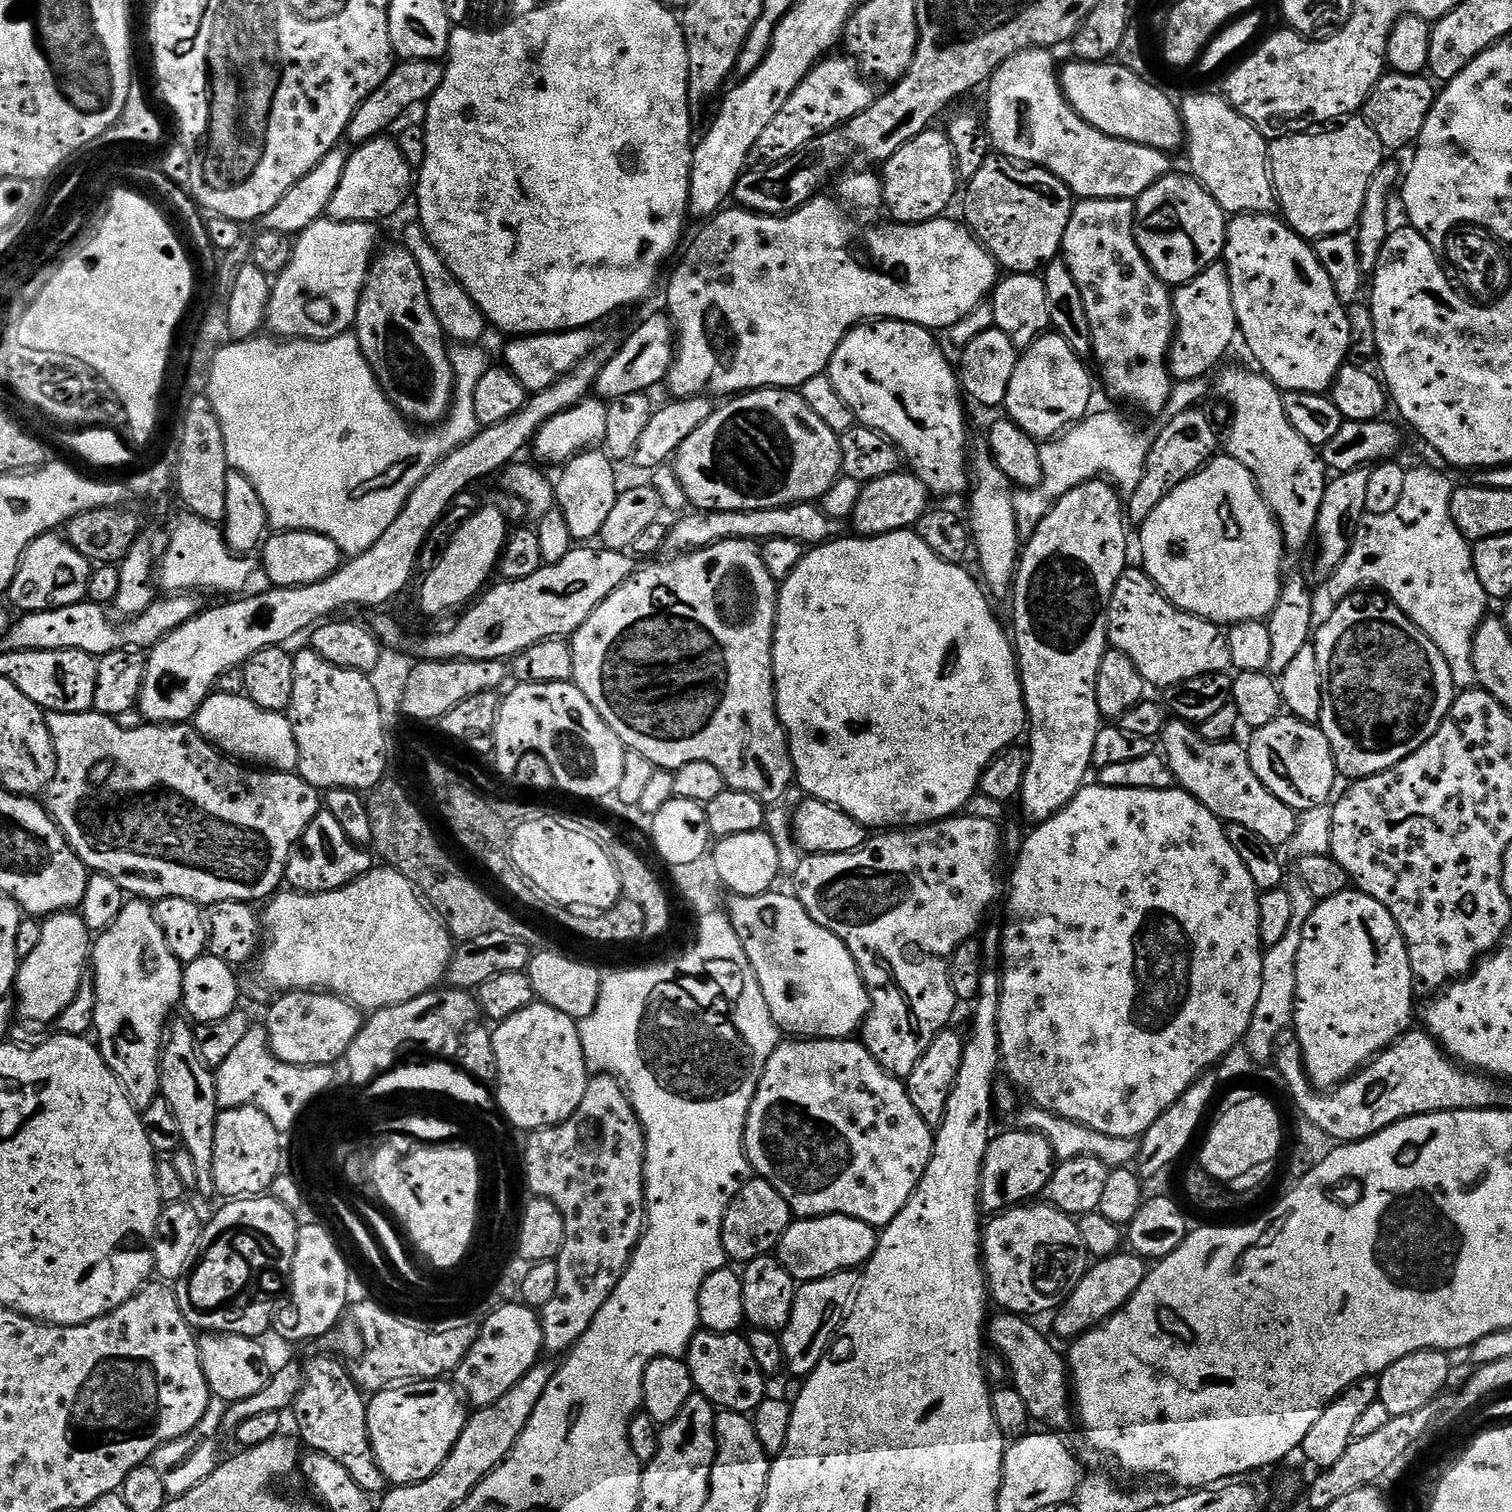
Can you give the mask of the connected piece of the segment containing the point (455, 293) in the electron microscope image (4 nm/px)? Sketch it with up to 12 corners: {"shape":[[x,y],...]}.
{"shape":[[419,223],[404,232],[445,337],[479,345],[482,310]]}

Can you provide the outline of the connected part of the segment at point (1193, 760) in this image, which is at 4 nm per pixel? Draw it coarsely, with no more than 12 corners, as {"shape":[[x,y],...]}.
{"shape":[[1175,718],[1162,755],[1221,822],[1277,846],[1298,813],[1266,790],[1243,743]]}

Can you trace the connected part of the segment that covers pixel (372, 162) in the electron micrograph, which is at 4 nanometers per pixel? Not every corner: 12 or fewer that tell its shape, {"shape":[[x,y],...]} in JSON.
{"shape":[[395,139],[351,149],[327,219],[381,222],[414,192]]}

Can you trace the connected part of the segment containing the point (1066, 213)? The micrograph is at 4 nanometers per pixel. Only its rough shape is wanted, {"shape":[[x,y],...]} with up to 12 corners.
{"shape":[[992,154],[963,219],[1001,269],[1061,255],[1074,197]]}

